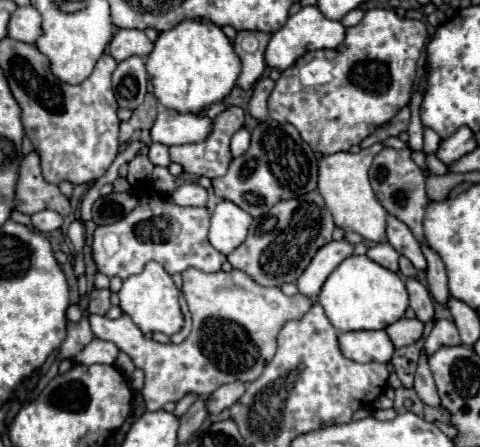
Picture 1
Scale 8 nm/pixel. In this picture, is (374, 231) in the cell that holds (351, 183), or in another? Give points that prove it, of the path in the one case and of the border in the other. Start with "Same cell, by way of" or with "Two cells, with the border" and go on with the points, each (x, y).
Same cell, by way of (359, 207)

